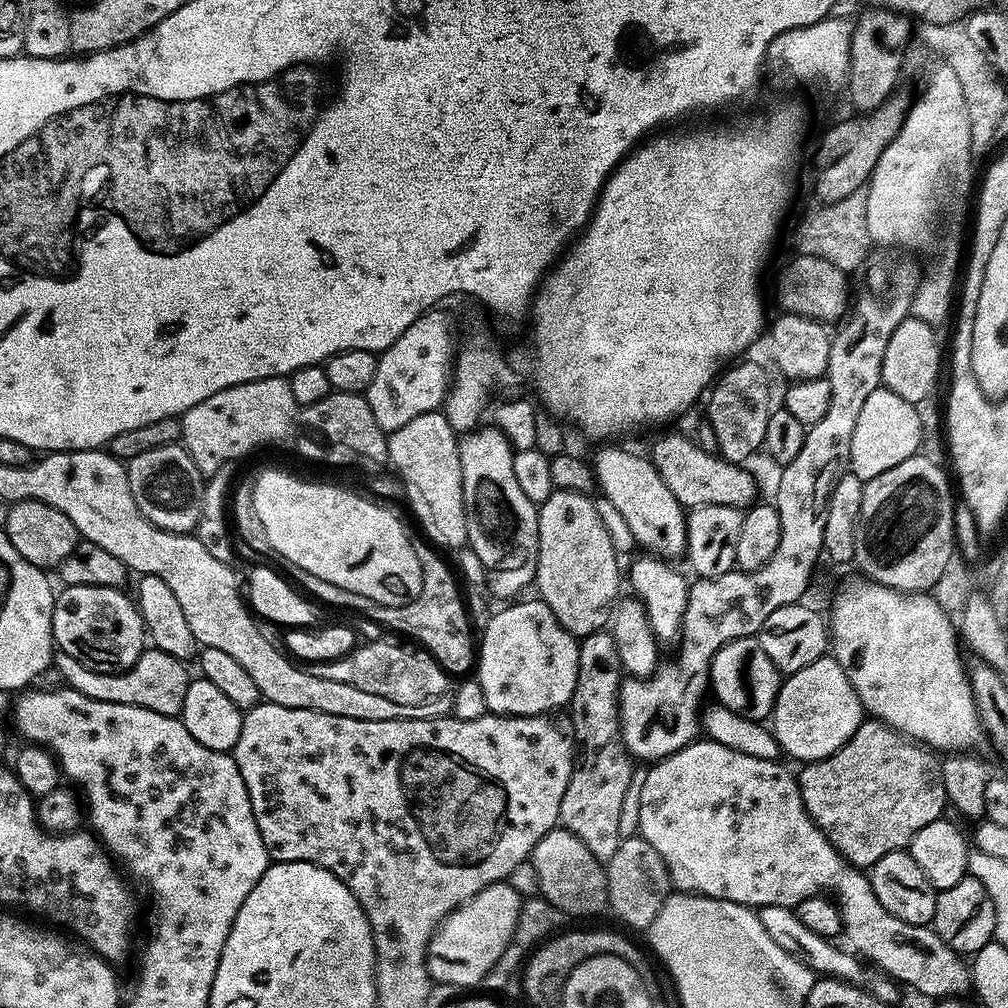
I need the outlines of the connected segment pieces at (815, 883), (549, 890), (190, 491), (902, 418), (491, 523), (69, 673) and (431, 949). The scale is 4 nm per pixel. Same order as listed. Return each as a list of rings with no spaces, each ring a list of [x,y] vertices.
[[[697,738],[692,743],[687,744],[682,750],[670,754],[664,760],[655,761],[649,767],[652,769],[645,774],[644,781],[640,784],[640,809],[636,812],[636,820],[640,823],[638,834],[643,840],[650,842],[650,846],[654,846],[654,850],[658,850],[658,854],[668,871],[671,887],[684,894],[709,896],[715,900],[742,904],[744,907],[753,910],[759,910],[766,906],[786,906],[794,910],[806,898],[825,895],[831,898],[836,907],[840,909],[840,917],[844,927],[843,939],[848,939],[849,942],[847,941],[847,943],[850,945],[851,951],[863,957],[873,969],[892,977],[893,980],[901,985],[909,984],[914,991],[921,992],[924,996],[932,996],[931,998],[963,997],[967,993],[964,991],[967,988],[971,989],[973,983],[969,965],[965,961],[964,964],[960,961],[963,960],[961,953],[956,952],[950,946],[946,946],[946,942],[942,942],[940,935],[931,927],[902,922],[902,918],[894,918],[894,914],[890,914],[890,910],[886,910],[886,906],[882,906],[882,902],[878,902],[878,894],[874,894],[871,879],[861,869],[848,863],[844,855],[828,841],[822,834],[822,830],[817,828],[816,823],[808,817],[808,812],[804,809],[804,803],[802,802],[802,794],[800,793],[797,777],[793,773],[791,776],[782,765],[783,763],[775,760],[763,760],[762,758],[754,758],[750,754],[742,754],[738,750],[730,750],[730,746],[722,746],[718,742],[707,738]]]
[[[557,826],[549,830],[538,842],[538,846],[534,846],[530,859],[538,874],[539,895],[554,906],[558,906],[569,917],[592,916],[595,912],[609,907],[608,878],[605,865],[599,864],[594,858],[594,854],[590,854],[590,850],[586,850],[586,846],[582,846],[582,842],[578,842],[578,838],[574,838],[574,834],[570,834],[565,828]]]
[[[179,443],[158,446],[127,461],[128,481],[138,510],[154,526],[167,532],[191,533],[200,517],[205,477]]]
[[[876,388],[870,398],[866,398],[858,422],[854,422],[854,438],[850,438],[850,471],[865,482],[878,478],[878,474],[886,474],[890,466],[898,466],[898,462],[906,462],[906,458],[917,455],[921,451],[920,439],[924,436],[924,424],[920,421],[921,409],[915,404],[906,402],[906,398],[898,398],[888,388]]]
[[[495,426],[477,427],[459,437],[460,461],[462,462],[462,498],[466,514],[467,547],[472,548],[476,560],[488,571],[488,588],[500,600],[516,596],[536,578],[538,558],[538,518],[537,505],[522,494],[517,479],[514,478],[514,449],[510,441]]]
[[[149,647],[138,658],[138,662],[134,662],[134,666],[130,666],[130,670],[125,672],[99,672],[98,670],[90,670],[86,666],[82,666],[82,662],[78,662],[78,658],[70,658],[70,654],[57,651],[54,656],[55,671],[60,671],[60,676],[67,687],[78,690],[78,694],[86,694],[86,698],[94,698],[98,702],[118,702],[126,706],[142,706],[146,710],[154,710],[163,716],[179,717],[182,710],[182,702],[186,702],[186,690],[188,689],[188,681],[190,673],[187,672],[185,661],[174,658],[170,654],[166,654],[162,650]]]
[[[507,882],[486,886],[459,908],[455,908],[436,927],[428,943],[428,975],[436,984],[453,983],[464,990],[470,990],[483,981],[484,975],[502,958],[502,950],[514,934],[522,898]]]

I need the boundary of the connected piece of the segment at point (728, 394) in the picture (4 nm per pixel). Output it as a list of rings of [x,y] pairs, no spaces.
[[[752,360],[742,361],[737,361],[720,374],[708,396],[708,423],[715,432],[717,451],[725,460],[739,464],[745,463],[744,460],[763,447],[772,409],[765,368]]]

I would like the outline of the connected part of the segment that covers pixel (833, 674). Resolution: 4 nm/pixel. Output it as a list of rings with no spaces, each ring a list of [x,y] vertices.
[[[825,654],[781,683],[770,717],[770,731],[787,755],[789,752],[799,762],[811,762],[837,752],[865,718],[864,707],[850,678],[846,678],[846,670],[842,670],[835,656]]]

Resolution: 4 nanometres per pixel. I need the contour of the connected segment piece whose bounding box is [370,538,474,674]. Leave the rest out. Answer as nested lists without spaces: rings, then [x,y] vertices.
[[[413,539],[412,545],[422,566],[422,590],[418,598],[393,608],[373,604],[370,617],[374,623],[383,625],[385,629],[393,628],[396,632],[405,632],[405,637],[411,638],[413,634],[418,634],[415,643],[425,648],[444,667],[445,672],[455,674],[464,672],[467,668],[469,671],[474,664],[474,636],[472,640],[472,628],[468,625],[468,612],[464,609],[460,588],[456,585],[447,562],[440,557],[443,555],[427,539]]]

